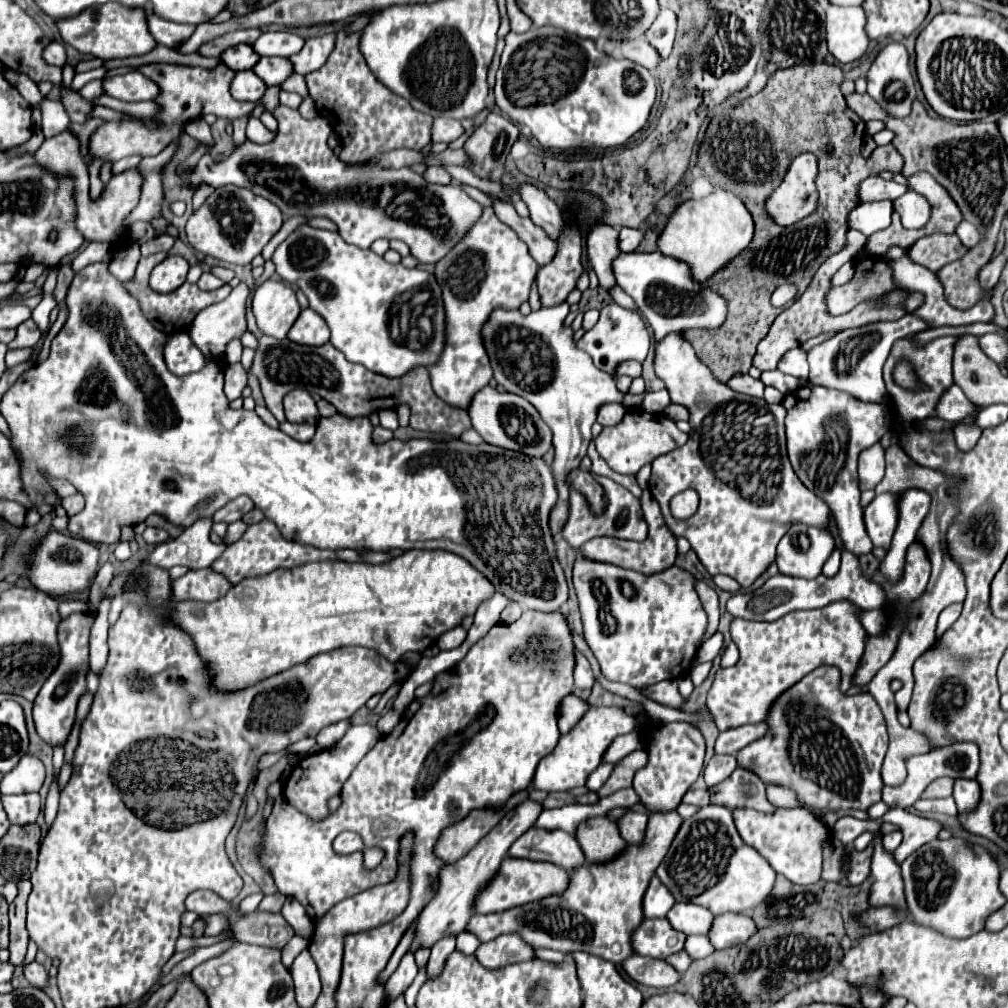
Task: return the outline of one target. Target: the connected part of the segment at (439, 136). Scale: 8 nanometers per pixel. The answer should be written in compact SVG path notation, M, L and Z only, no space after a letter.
M434 119L434 123L432 123L432 143L438 143L438 141L452 143L462 133L464 133L464 129L462 129L460 121L456 121L456 119Z

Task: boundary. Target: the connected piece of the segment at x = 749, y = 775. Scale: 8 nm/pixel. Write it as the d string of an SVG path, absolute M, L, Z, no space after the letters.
M736 767L736 771L710 789L712 803L720 803L730 809L756 809L764 813L774 813L776 807L766 799L766 785L756 773Z

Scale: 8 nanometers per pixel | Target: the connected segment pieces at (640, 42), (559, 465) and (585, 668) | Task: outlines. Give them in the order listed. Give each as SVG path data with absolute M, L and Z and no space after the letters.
M642 37L640 39L626 39L626 41L620 41L620 51L626 59L646 67L646 69L652 69L656 63L658 63L658 57L656 57L656 51L648 45L648 41L644 41Z
M560 303L554 307L542 307L540 311L532 311L530 315L522 315L520 311L506 311L506 309L494 309L488 317L488 321L482 325L482 341L486 347L486 353L490 357L490 365L494 371L494 379L498 381L498 385L502 385L506 391L516 393L524 399L528 399L540 413L540 417L546 421L546 425L552 429L554 433L554 463L552 463L552 475L556 481L556 489L558 489L558 501L550 511L550 531L552 537L558 535L562 531L562 527L568 521L568 513L570 513L570 483L568 483L568 475L578 469L582 457L586 455L588 443L592 441L592 433L590 427L596 421L596 409L604 403L622 403L624 395L616 389L616 381L614 377L610 377L608 373L596 369L596 365L592 363L590 355L580 351L574 343L574 331L572 327L564 325L564 319L568 315L568 303Z
M576 651L574 657L576 657L576 665L574 665L574 683L576 683L576 687L592 689L594 679L592 679L592 669L590 669L588 659L580 651Z

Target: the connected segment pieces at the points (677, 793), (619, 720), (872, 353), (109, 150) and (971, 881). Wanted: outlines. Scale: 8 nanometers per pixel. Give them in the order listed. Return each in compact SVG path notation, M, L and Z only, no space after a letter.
M666 723L664 727L646 727L640 731L648 751L648 765L640 769L634 777L634 791L640 797L640 803L646 811L652 813L670 813L674 811L690 785L698 779L704 765L704 737L698 729L688 723Z
M594 707L588 709L582 719L574 725L574 729L560 737L556 749L546 755L534 775L532 787L542 791L566 791L574 787L584 787L588 775L602 763L602 757L610 743L624 733L634 731L634 717L626 715L618 707Z
M904 315L898 321L878 321L878 323L870 323L856 329L846 329L808 353L810 383L844 391L856 397L858 401L880 403L886 399L886 387L882 381L882 365L890 353L892 343L900 337L916 335L926 329L930 329L928 321L918 315Z
M150 63L150 65L140 65L140 67L119 67L111 69L105 75L113 77L114 75L123 75L128 71L140 71L144 77L150 77L160 93L154 99L158 105L158 113L150 117L150 121L156 123L154 129L146 125L148 119L124 119L120 123L116 121L104 121L96 133L90 139L90 153L94 157L104 157L106 161L118 161L128 155L158 155L162 149L166 149L172 141L178 139L180 127L200 115L214 113L216 117L224 117L228 121L234 121L242 115L252 113L254 103L246 101L236 101L230 95L230 83L234 77L234 71L230 71L224 63L220 63L214 71L208 71L204 67L190 67L190 65L168 65L168 63Z
M958 837L946 841L934 839L914 851L902 863L902 875L912 921L938 929L948 937L964 939L982 931L988 915L1006 903L1006 897L998 887L1000 867L992 853Z

